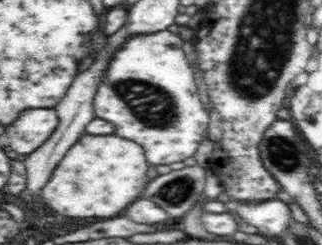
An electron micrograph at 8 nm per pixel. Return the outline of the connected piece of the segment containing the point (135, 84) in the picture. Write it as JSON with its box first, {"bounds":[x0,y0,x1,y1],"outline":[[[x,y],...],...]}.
{"bounds":[93,31,209,166],"outline":[[[159,31],[146,35],[127,37],[108,59],[104,68],[103,81],[95,91],[93,113],[95,117],[114,125],[114,134],[139,143],[152,166],[169,166],[175,161],[193,157],[199,144],[207,135],[209,112],[205,110],[197,83],[193,78],[193,68],[185,58],[180,35],[169,31]]]}

